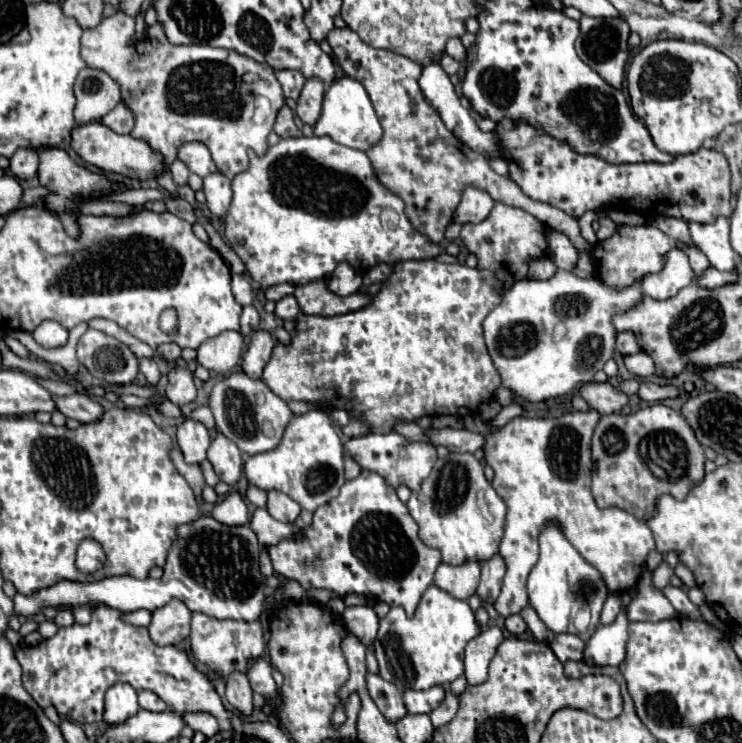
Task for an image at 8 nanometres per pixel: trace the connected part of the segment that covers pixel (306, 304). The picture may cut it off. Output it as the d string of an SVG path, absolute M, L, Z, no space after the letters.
M317 280L313 284L305 284L305 286L297 286L293 296L297 298L301 312L309 314L309 316L339 316L339 314L347 314L347 312L355 312L359 308L363 308L365 304L369 304L369 296L367 294L353 294L353 296L337 296L327 288L325 280Z

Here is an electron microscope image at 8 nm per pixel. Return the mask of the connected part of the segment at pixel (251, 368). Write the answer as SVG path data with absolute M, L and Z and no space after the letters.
M257 330L251 338L249 348L243 354L243 372L261 378L265 364L269 362L273 350L273 336L265 330Z

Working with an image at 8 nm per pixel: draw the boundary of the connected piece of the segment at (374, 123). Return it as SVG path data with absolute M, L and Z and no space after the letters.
M343 76L341 80L335 80L329 86L323 100L323 112L315 124L315 136L331 136L339 144L355 148L355 150L363 150L363 152L381 140L383 128L379 124L379 118L361 82L349 76Z

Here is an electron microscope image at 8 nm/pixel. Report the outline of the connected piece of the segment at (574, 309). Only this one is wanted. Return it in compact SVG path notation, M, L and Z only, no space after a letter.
M547 228L545 238L547 238L547 246L549 246L549 256L553 258L557 272L549 280L517 280L517 282L513 282L513 286L505 292L501 304L495 306L483 322L487 350L503 380L503 386L509 386L527 402L543 402L543 400L557 398L557 396L569 396L569 394L577 392L577 384L591 382L593 374L597 370L601 370L609 358L613 358L617 354L617 350L615 350L617 330L615 330L611 318L635 308L643 296L649 296L655 300L667 300L667 298L675 296L681 288L689 286L695 276L689 266L687 256L679 248L675 248L665 258L665 268L661 272L647 274L641 280L635 280L631 286L627 286L623 290L615 290L615 288L605 286L597 278L579 278L573 272L577 266L577 260L579 260L579 252L563 232Z

